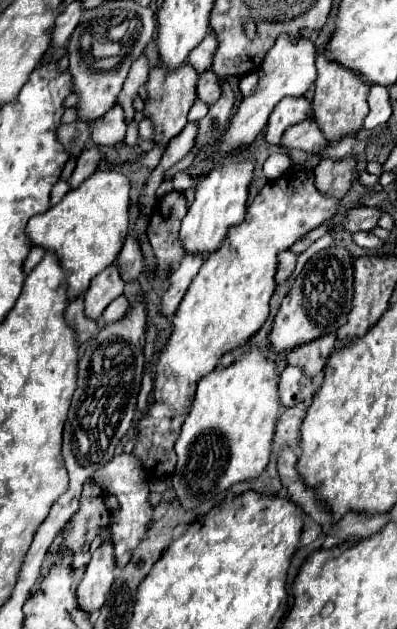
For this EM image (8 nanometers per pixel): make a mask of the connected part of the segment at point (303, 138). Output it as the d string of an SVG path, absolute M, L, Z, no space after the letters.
M311 117L291 125L291 129L287 129L287 133L283 135L283 145L311 151L311 153L321 153L323 147L327 147L327 139L319 129L317 121Z

